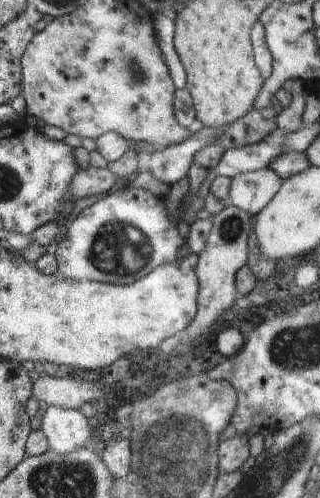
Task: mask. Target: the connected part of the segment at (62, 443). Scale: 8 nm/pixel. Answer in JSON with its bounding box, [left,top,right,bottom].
[41,406,94,453]

